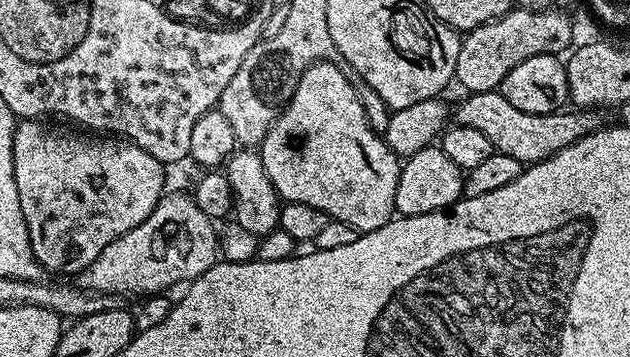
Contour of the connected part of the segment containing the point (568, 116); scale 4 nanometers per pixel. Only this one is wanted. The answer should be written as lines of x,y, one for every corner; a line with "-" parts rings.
499,91
492,93
471,93
464,98
458,109
455,109
456,124
475,127
475,131
483,131
487,139
491,139
494,150
503,155
511,155
523,163
542,161
558,153
563,147
575,143
579,138
587,136
598,128
597,113
593,111
558,111
531,115
527,111
519,111
519,107
507,103

